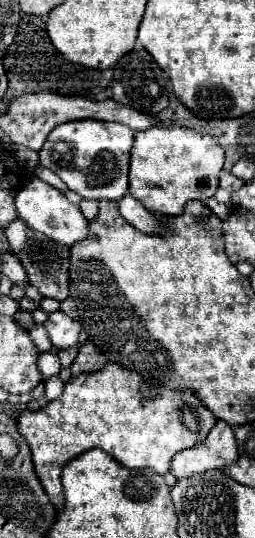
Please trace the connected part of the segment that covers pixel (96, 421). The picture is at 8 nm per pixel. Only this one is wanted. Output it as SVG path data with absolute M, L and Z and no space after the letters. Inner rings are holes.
M108 362L106 368L100 372L80 374L78 378L66 382L62 396L58 400L52 400L44 410L22 412L18 418L18 432L30 444L36 474L46 494L50 496L56 510L62 510L64 508L64 490L60 482L62 468L76 456L92 448L102 448L126 468L154 468L156 472L166 474L170 470L170 462L174 454L200 444L214 428L214 424L216 424L216 416L208 408L204 408L194 394L170 390L162 384L148 384L140 374L126 370L114 362Z

